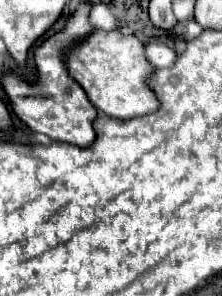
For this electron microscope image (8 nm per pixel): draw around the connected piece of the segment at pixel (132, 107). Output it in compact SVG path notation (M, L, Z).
M120 30L92 32L84 42L70 50L68 70L72 78L84 88L88 100L110 118L130 120L136 116L152 114L160 108L158 96L148 86L148 80L156 68L146 58L144 42L134 34L124 36Z

